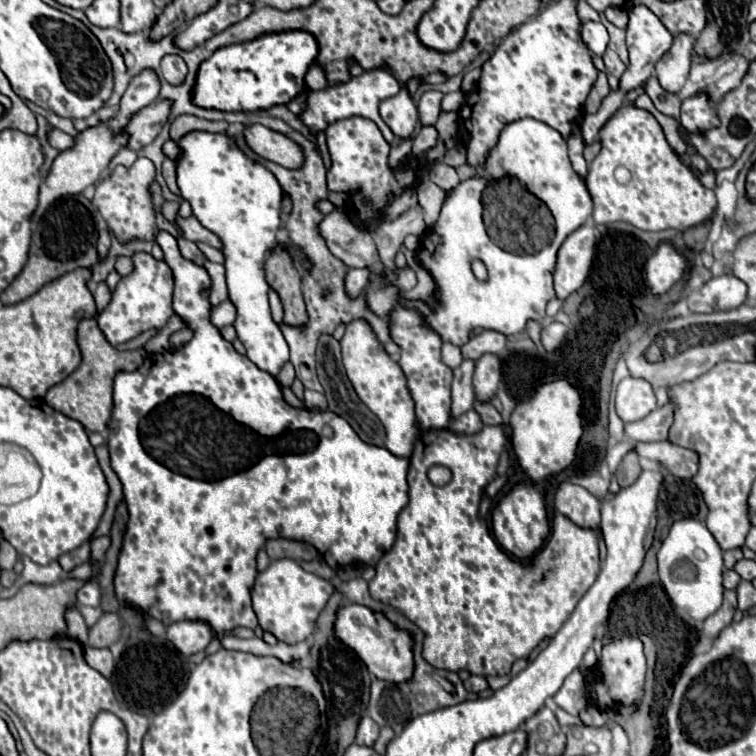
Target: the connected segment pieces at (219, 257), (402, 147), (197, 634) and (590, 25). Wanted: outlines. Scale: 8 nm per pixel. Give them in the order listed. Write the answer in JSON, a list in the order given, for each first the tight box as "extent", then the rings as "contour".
[{"extent":[197,242,223,264],"contour":[[[197,242],[197,246],[199,246],[199,250],[201,250],[211,262],[223,264],[223,250],[217,250],[217,248],[213,248],[213,246],[209,246],[209,244],[203,244],[203,242]]]},{"extent":[389,138,411,168],"contour":[[[409,138],[401,140],[401,144],[391,148],[391,152],[389,152],[389,168],[399,168],[401,162],[405,162],[409,152],[411,152],[411,140]]]},{"extent":[167,620,217,656],"contour":[[[203,620],[173,622],[167,628],[167,638],[185,656],[203,652],[209,646],[211,638],[215,638],[215,636],[217,636],[215,630],[207,622],[203,622]]]},{"extent":[581,22,609,56],"contour":[[[585,22],[581,28],[581,40],[593,54],[603,56],[609,42],[609,34],[601,22]]]}]

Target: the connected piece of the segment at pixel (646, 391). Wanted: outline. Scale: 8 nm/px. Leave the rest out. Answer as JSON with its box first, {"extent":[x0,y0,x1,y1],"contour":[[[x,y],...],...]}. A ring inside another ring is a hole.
{"extent":[615,376,657,422],"contour":[[[629,376],[619,382],[615,392],[615,410],[623,422],[641,420],[655,408],[657,408],[657,400],[647,380]]]}

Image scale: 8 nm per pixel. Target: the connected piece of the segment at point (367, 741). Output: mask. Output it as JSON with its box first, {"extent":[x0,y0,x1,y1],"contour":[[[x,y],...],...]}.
{"extent":[355,716,379,746],"contour":[[[363,716],[355,742],[361,746],[373,746],[377,736],[379,736],[379,726],[375,724],[375,720],[371,720],[371,716]]]}

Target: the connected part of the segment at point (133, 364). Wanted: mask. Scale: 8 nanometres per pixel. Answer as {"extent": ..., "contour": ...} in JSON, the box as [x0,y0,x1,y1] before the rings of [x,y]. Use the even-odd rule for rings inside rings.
{"extent":[45,282,147,432],"contour":[[[105,282],[97,284],[93,296],[95,296],[95,302],[101,304],[101,308],[97,310],[97,314],[95,314],[93,318],[81,320],[81,322],[79,322],[79,330],[77,330],[79,348],[81,348],[81,354],[83,354],[83,362],[81,362],[81,368],[79,368],[79,370],[83,370],[83,376],[79,374],[79,370],[73,372],[67,380],[63,380],[61,384],[53,386],[53,388],[47,392],[45,402],[47,402],[51,408],[63,412],[65,416],[69,416],[69,418],[73,418],[73,420],[79,420],[85,430],[89,430],[89,432],[105,432],[107,422],[109,422],[109,416],[111,416],[111,406],[113,406],[111,394],[113,394],[113,378],[115,378],[115,374],[117,374],[119,370],[131,372],[131,370],[139,368],[139,366],[143,364],[147,352],[145,352],[143,348],[139,348],[139,350],[129,350],[129,352],[121,352],[121,350],[113,348],[113,346],[107,342],[107,338],[103,336],[101,328],[97,326],[97,316],[99,316],[99,312],[109,304],[109,298],[111,298],[111,292],[109,292],[107,284],[105,284]]]}

